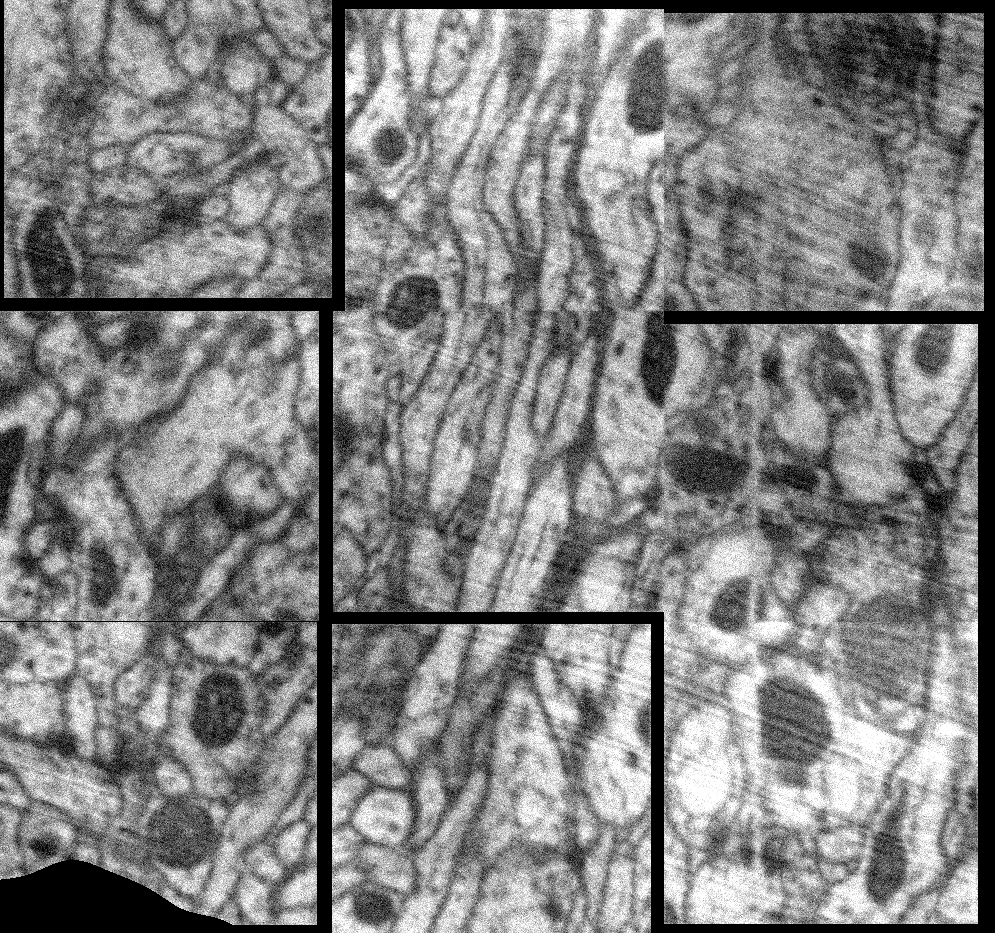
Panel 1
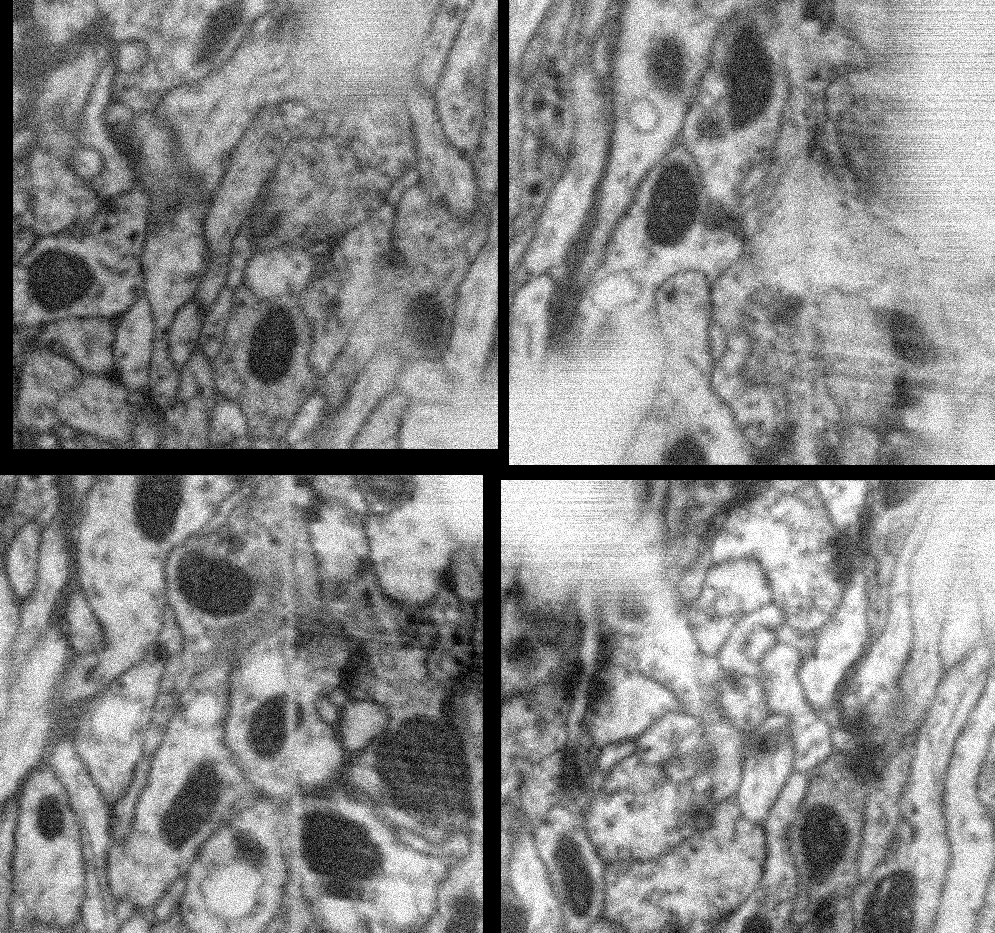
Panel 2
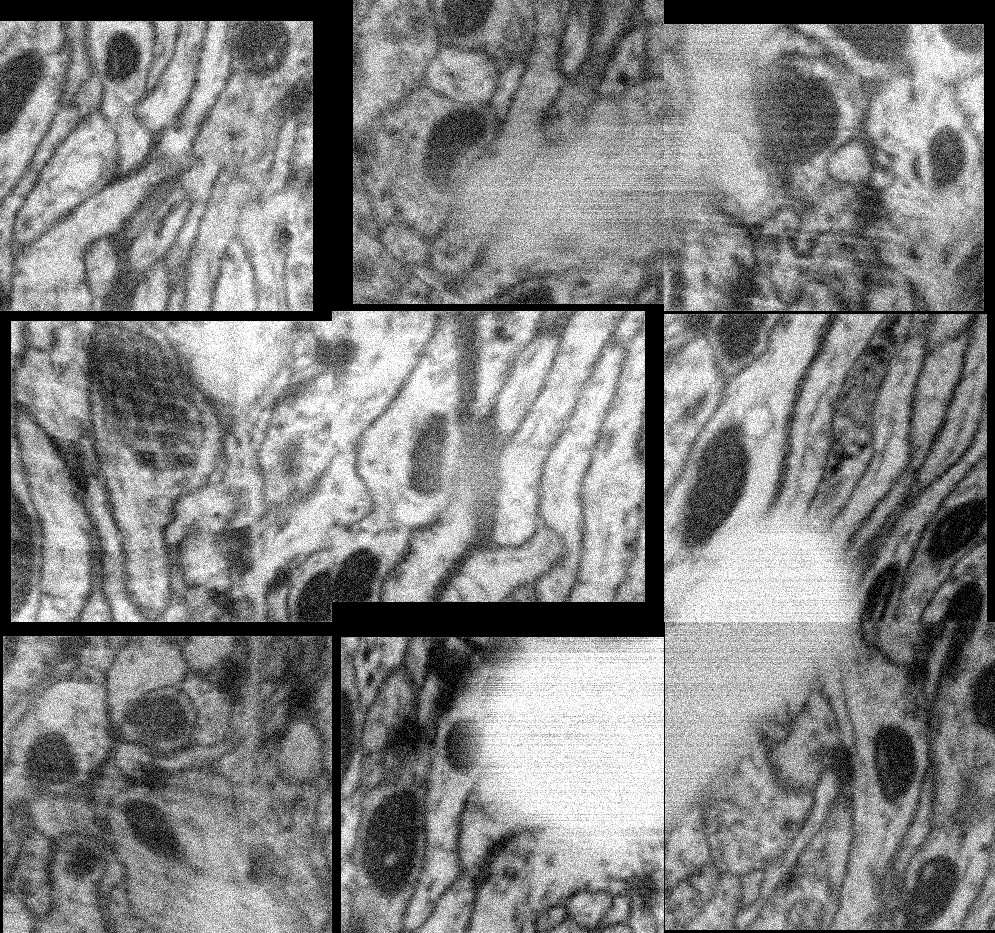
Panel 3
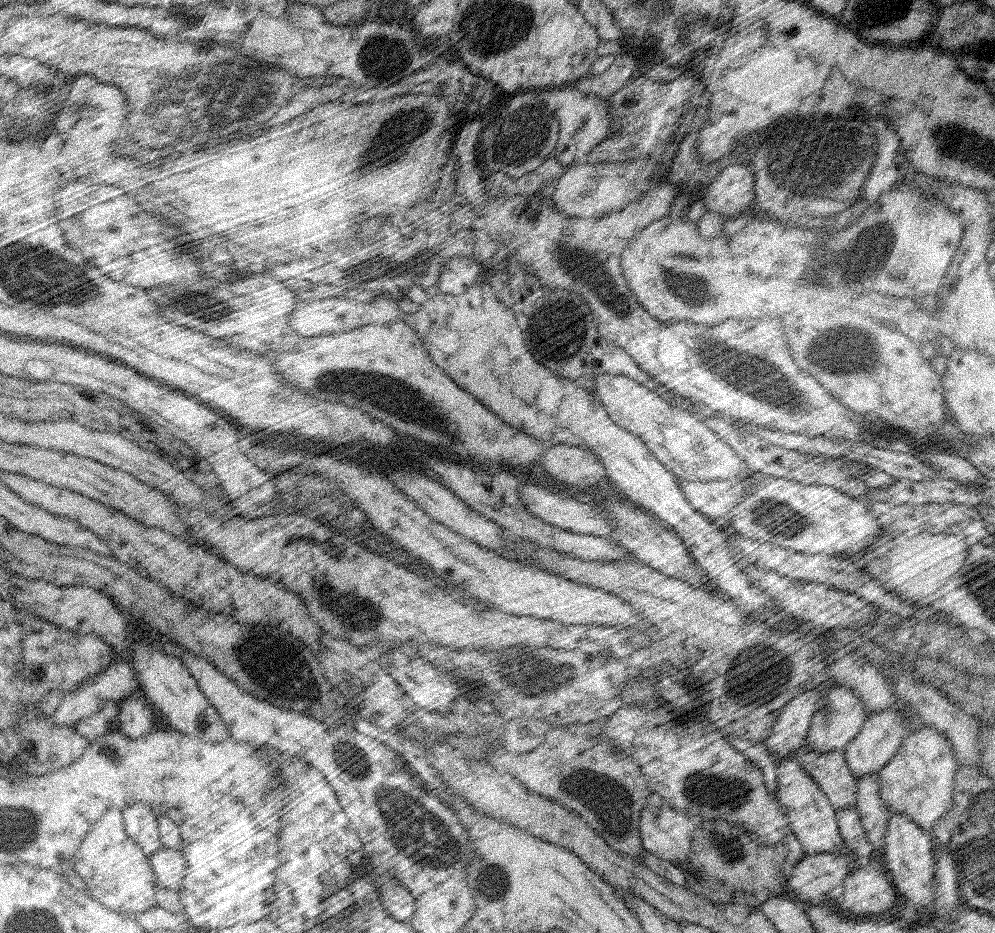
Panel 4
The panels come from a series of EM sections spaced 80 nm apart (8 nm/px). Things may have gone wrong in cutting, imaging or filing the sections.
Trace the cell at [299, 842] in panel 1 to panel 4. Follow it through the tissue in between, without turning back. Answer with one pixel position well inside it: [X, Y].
[848, 822]

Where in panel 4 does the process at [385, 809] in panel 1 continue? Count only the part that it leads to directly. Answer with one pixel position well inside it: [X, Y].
[836, 720]

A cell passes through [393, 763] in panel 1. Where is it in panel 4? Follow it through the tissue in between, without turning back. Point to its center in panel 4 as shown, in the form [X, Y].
[789, 732]

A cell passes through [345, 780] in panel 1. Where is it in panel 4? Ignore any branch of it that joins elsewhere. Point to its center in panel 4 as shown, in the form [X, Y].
[832, 770]

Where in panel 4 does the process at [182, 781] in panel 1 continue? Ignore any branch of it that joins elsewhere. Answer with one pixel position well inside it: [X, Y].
[785, 914]

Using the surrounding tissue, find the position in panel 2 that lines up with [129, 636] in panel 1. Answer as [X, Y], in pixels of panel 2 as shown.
[194, 265]

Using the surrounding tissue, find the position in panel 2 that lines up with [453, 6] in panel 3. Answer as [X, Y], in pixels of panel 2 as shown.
[279, 348]

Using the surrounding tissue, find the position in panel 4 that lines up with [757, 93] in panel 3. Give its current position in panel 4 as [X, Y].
[854, 115]

